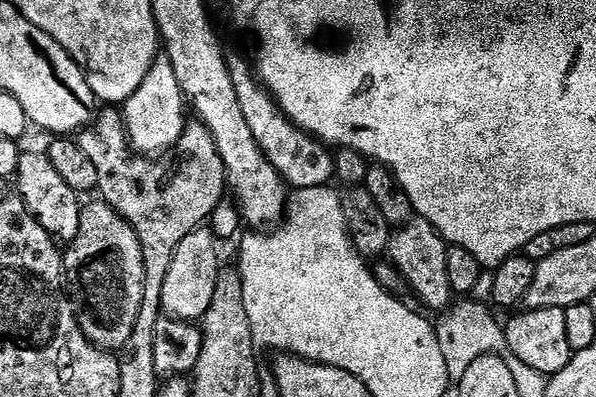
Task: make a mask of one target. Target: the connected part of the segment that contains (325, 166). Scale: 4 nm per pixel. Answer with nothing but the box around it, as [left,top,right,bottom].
[228,54,334,189]

